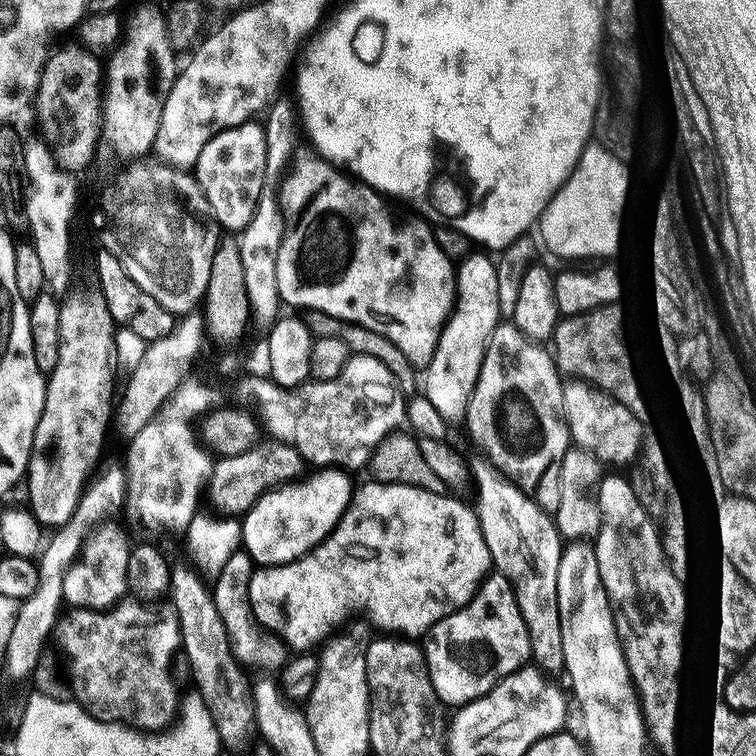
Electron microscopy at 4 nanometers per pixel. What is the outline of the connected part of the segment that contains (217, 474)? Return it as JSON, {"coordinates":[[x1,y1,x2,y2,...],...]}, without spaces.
{"coordinates":[[257,443,255,448,242,454,226,456,213,463,212,475,206,480,206,496,212,499,216,507,213,509,224,514,243,514,273,488,295,481,305,471,305,460,289,444,264,443]]}

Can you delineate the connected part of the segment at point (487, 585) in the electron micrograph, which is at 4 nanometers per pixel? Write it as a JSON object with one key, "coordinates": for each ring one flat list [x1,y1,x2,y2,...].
{"coordinates":[[489,571,468,604,428,629,422,647,432,690,439,703,441,700,451,706,468,704,486,695,503,676,519,672,529,663,530,649,528,632,510,582,502,573]]}

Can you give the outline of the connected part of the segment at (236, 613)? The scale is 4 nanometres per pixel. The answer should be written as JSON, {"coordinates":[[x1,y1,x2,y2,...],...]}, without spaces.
{"coordinates":[[238,550,226,561,226,566,222,566,222,574,215,576,210,588,212,600,216,603,216,609,222,618,222,626,226,628,228,644,232,647,232,652,241,665,248,670,251,668,280,670,286,663,285,645,279,636,259,624,250,606,248,591,253,571,252,557,247,552]]}

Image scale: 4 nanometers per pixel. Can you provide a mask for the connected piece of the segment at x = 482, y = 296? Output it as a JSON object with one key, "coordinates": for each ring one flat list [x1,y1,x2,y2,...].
{"coordinates":[[475,252,459,261,455,269,456,297,452,310,440,332,434,358,430,358,422,372,422,396,445,422,463,421,482,364,484,348,501,319,500,296,496,293,496,268,490,257,483,256,488,254]]}

